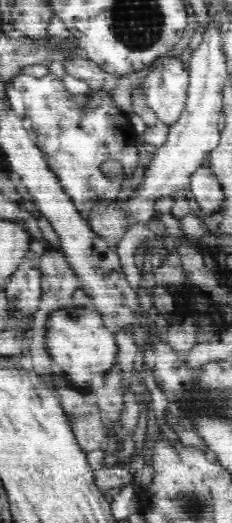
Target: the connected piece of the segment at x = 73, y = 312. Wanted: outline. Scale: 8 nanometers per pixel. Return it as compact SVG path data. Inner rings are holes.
M74 304L52 310L48 318L48 340L46 349L52 354L52 360L59 368L61 376L70 378L80 390L87 390L94 376L104 378L118 361L119 348L116 336L102 321L102 315L93 307L76 307Z

